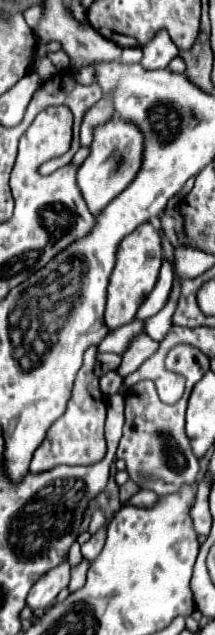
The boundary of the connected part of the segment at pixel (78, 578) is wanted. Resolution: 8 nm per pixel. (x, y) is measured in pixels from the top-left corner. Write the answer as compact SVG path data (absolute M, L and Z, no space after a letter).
M81 562L79 566L71 568L69 592L77 592L79 588L83 588L83 584L85 584L85 574L87 574L87 568L89 568L89 564L87 564L87 562Z

